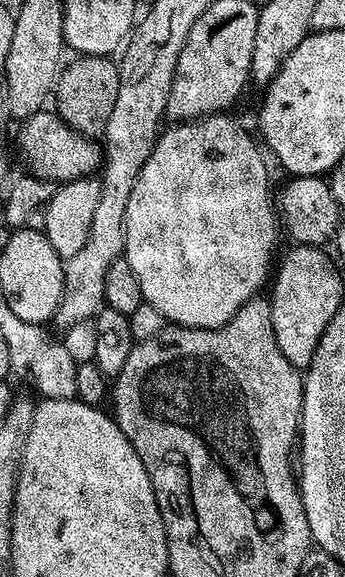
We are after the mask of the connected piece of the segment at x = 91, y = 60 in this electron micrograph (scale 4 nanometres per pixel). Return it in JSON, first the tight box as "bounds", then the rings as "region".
{"bounds":[52,55,119,136],"region":[[[79,55],[78,57],[74,58],[74,61],[72,61],[68,66],[67,64],[59,71],[59,74],[57,76],[57,79],[55,81],[55,87],[52,94],[52,100],[55,100],[56,105],[54,105],[55,111],[57,114],[67,123],[67,125],[73,127],[77,131],[87,135],[87,136],[94,136],[94,133],[96,135],[98,133],[101,133],[104,129],[104,126],[107,124],[110,114],[113,112],[114,104],[116,103],[117,96],[118,96],[118,72],[119,72],[119,65],[107,55]]]}

